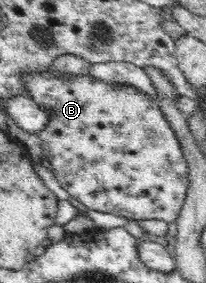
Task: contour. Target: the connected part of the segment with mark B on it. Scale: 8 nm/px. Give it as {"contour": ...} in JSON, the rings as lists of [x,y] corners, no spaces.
{"contour":[[[30,71],[22,76],[22,84],[24,95],[41,106],[49,118],[39,136],[42,158],[50,160],[55,177],[77,204],[82,200],[86,202],[88,211],[112,214],[136,222],[162,220],[172,227],[176,225],[188,200],[190,174],[184,174],[188,168],[186,154],[162,108],[158,108],[157,98],[136,87],[110,83],[88,74]]]}

